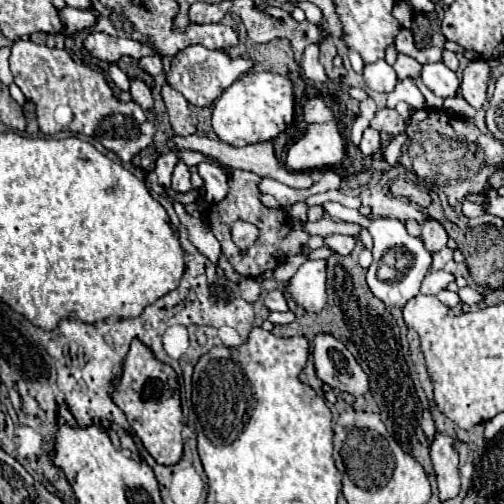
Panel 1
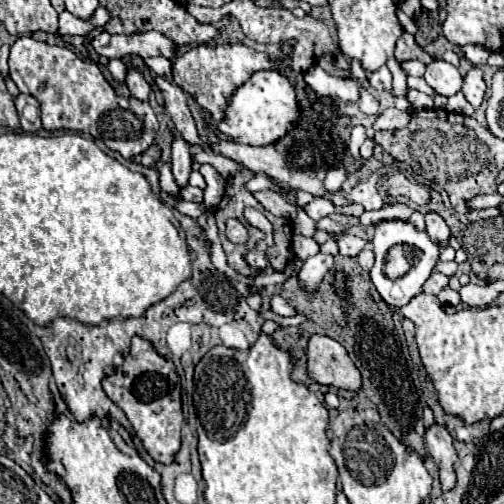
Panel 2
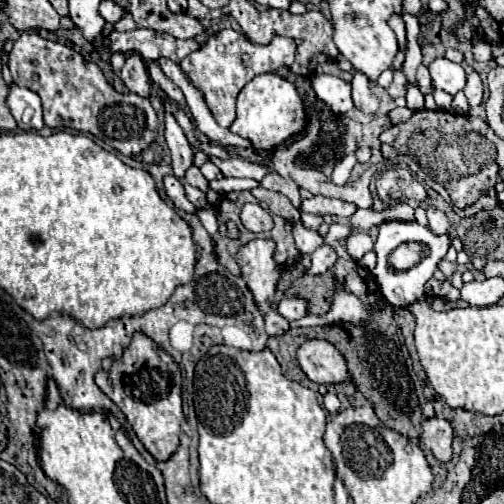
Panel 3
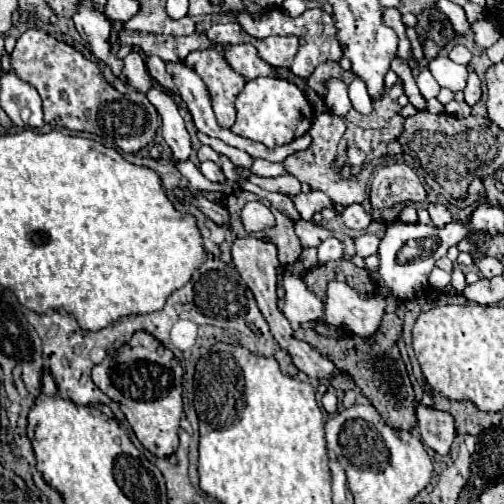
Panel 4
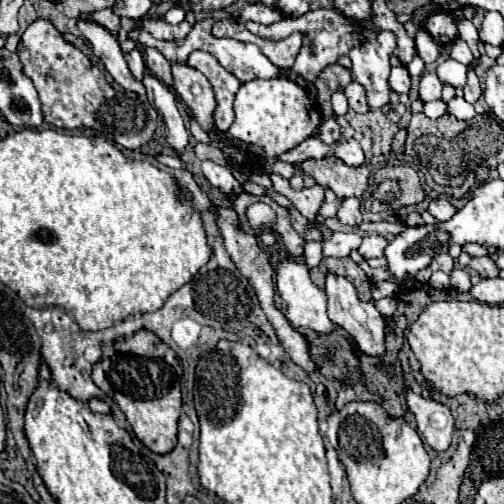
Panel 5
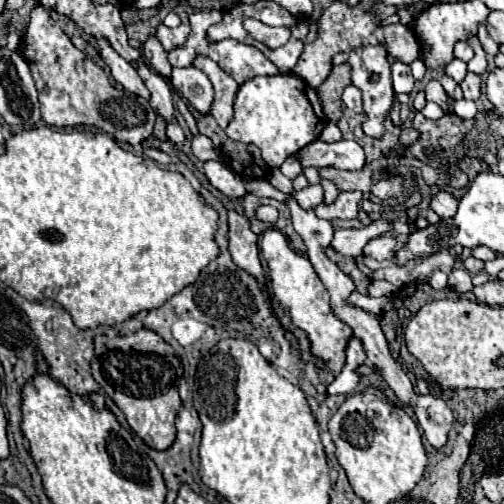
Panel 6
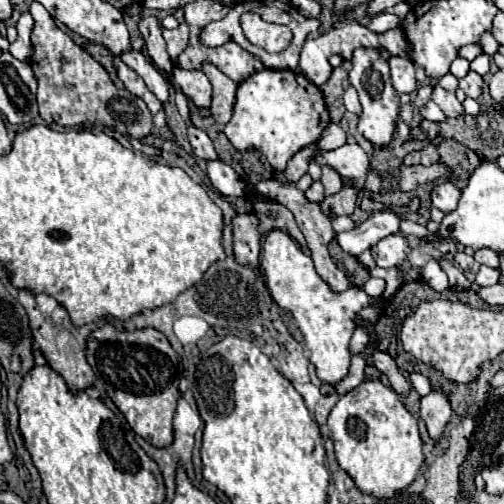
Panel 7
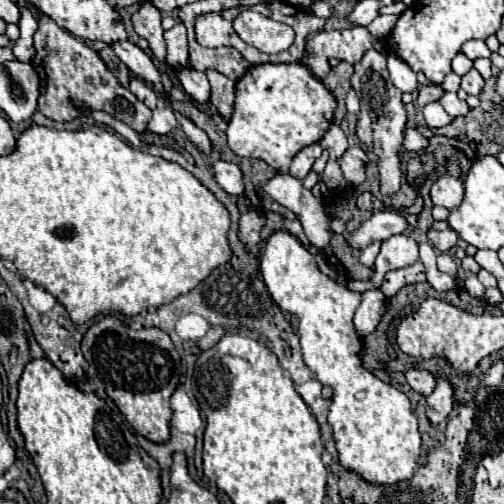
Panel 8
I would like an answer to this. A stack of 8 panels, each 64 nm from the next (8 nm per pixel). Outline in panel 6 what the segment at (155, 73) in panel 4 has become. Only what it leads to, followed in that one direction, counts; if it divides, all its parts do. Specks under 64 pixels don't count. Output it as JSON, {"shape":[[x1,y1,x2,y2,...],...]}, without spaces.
{"shape":[[150,36,144,44,142,44,142,60,156,72,160,74,162,78,170,78,170,72,172,72,172,66,168,64,168,58,166,58,166,50,162,48,162,44,156,40,156,36]]}

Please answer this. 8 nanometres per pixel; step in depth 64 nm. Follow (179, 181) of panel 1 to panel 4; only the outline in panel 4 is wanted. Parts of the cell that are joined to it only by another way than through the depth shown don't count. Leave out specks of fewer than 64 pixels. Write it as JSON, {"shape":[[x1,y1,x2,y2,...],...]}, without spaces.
{"shape":[[152,84,148,90,148,100,156,106,158,114,162,116,162,136,172,148,172,160,174,162,186,162,190,158,190,134,184,126,182,116,178,114,178,108,168,92,164,92,158,84]]}

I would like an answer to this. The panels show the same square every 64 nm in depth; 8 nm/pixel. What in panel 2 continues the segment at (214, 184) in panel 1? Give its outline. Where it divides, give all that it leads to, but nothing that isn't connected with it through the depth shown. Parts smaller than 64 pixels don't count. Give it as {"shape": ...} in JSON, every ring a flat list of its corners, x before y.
{"shape":[[202,164,200,166,200,174,204,176,206,180,206,190,204,190,204,206,208,210,216,208,216,204,220,204,220,198,224,194,224,186,226,186,226,180,218,174,218,170,210,164]]}

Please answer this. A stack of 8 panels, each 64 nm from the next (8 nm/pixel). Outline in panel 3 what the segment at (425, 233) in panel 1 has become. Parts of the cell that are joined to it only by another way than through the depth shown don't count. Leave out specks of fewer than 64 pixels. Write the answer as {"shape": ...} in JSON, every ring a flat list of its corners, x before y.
{"shape":[[428,208,426,214,428,214,428,228,430,228,436,236,446,234,446,232,450,230,450,222,448,222,448,218,446,218,444,212,440,212,440,210,436,210,436,208]]}

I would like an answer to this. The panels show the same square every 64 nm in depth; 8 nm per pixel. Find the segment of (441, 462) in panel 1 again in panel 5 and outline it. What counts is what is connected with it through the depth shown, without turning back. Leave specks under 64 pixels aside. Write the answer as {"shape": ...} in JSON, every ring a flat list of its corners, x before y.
{"shape":[[410,388,406,402,410,412,416,416,418,434,422,436,422,440,428,446,432,446,436,452,448,450,454,434,452,412,436,400,426,400,422,396,416,396]]}

